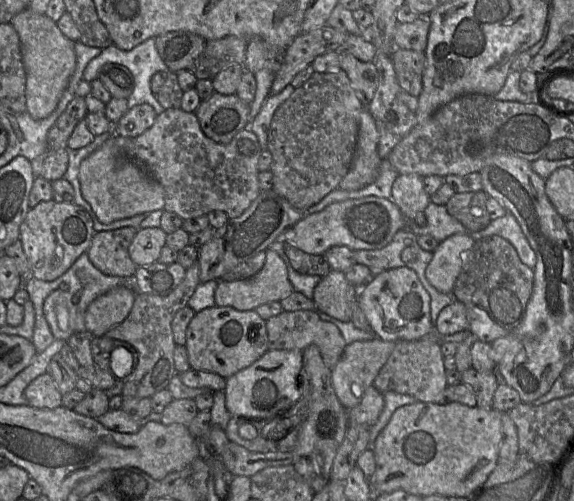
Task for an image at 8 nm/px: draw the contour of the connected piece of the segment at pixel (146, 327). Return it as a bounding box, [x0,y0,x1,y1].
[104,263,200,399]

